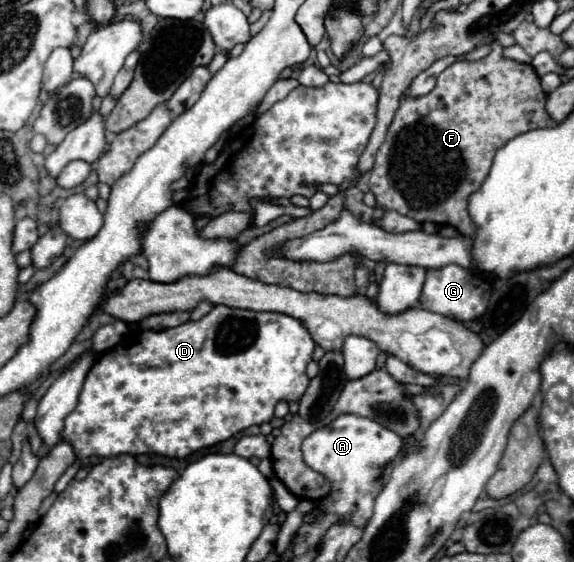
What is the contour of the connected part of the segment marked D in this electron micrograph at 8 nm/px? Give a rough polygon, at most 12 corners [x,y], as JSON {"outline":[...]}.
{"outline":[[214,306],[90,368],[78,458],[188,454],[298,402],[314,344]]}

